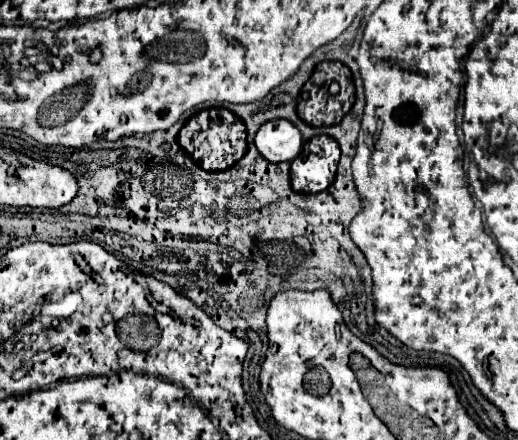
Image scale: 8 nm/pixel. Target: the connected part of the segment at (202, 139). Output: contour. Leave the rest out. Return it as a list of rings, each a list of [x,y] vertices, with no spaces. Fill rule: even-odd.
[[[210,108],[194,114],[180,130],[178,144],[192,156],[192,160],[204,170],[226,170],[234,166],[248,150],[246,126],[226,108]]]

